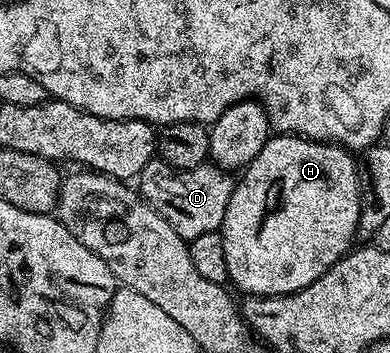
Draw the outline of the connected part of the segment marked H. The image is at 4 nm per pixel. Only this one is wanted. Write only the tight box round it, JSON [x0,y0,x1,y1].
[220,134,362,297]

